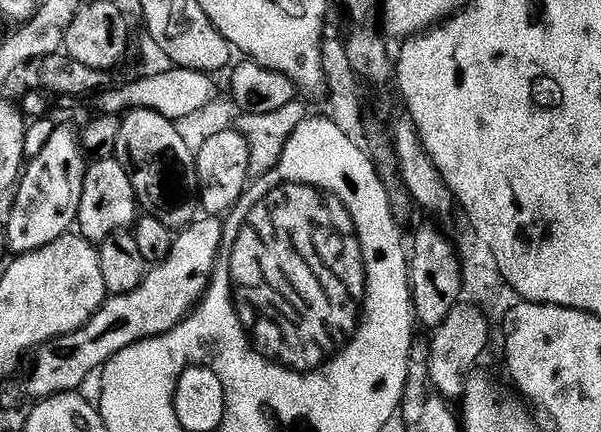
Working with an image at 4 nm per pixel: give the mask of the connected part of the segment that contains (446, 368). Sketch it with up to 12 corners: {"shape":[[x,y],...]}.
{"shape":[[462,301],[432,328],[432,388],[464,394],[467,372],[489,343],[486,312]]}

